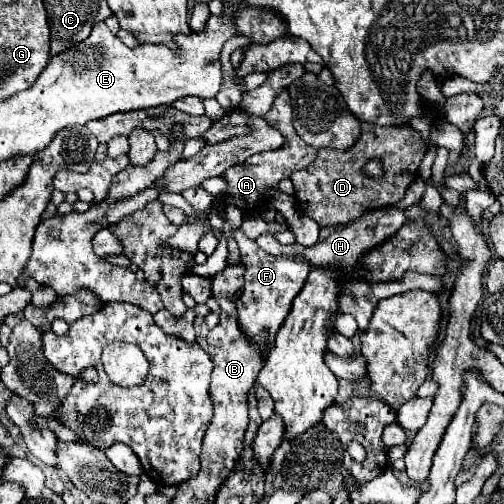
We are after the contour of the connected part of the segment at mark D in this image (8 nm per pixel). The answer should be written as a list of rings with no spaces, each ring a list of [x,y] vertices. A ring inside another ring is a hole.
[[[362,124],[362,134],[352,148],[322,148],[318,150],[318,158],[312,162],[310,168],[292,174],[292,182],[296,186],[296,200],[302,212],[314,218],[322,228],[348,224],[362,216],[368,208],[392,206],[402,200],[406,188],[416,180],[416,168],[420,166],[426,152],[426,142],[410,126],[384,128],[374,124]],[[372,158],[384,160],[386,174],[380,180],[368,180],[366,176],[362,176],[364,164]]]

